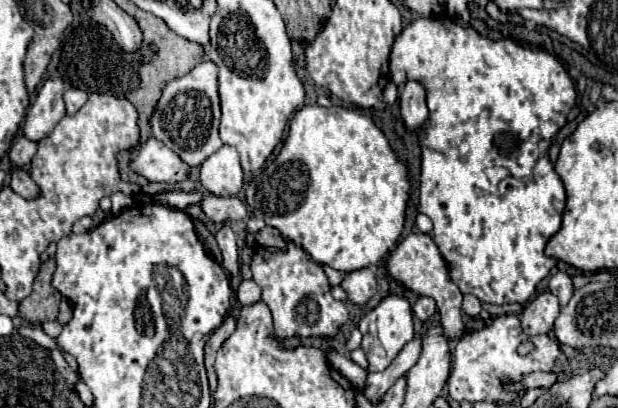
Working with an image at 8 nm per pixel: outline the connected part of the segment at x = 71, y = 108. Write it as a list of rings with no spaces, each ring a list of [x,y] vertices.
[[[68,89],[64,93],[64,103],[66,103],[66,115],[76,115],[84,103],[88,101],[88,95],[80,89]]]

